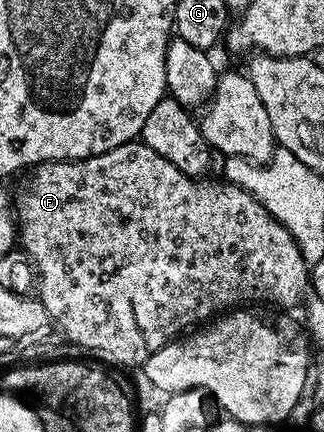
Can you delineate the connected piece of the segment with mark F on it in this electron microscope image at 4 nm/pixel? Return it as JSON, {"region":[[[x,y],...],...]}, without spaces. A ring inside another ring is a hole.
{"region":[[[131,141],[124,145],[116,145],[116,149],[108,149],[108,153],[100,153],[99,155],[90,155],[86,159],[71,159],[69,161],[47,161],[37,164],[25,176],[26,180],[22,183],[22,196],[16,199],[16,235],[20,240],[21,250],[26,252],[26,256],[30,258],[36,272],[36,298],[42,302],[44,309],[48,309],[50,319],[54,322],[55,328],[59,332],[62,331],[75,343],[78,347],[83,347],[86,351],[91,351],[94,355],[99,355],[103,359],[101,362],[115,363],[118,367],[138,367],[141,368],[148,361],[148,357],[152,357],[152,353],[156,353],[158,349],[164,349],[164,345],[173,343],[183,333],[189,332],[191,329],[197,328],[199,325],[205,324],[207,321],[213,320],[215,317],[221,316],[223,313],[229,312],[231,309],[241,308],[243,305],[258,305],[254,303],[275,303],[275,308],[290,309],[286,307],[294,307],[302,299],[302,294],[308,291],[308,265],[304,261],[304,257],[300,253],[300,249],[296,245],[296,241],[285,225],[280,221],[276,221],[276,217],[272,217],[268,213],[268,209],[264,209],[264,205],[260,205],[260,201],[256,201],[256,197],[252,197],[252,193],[245,191],[243,187],[237,187],[236,184],[229,181],[221,181],[222,183],[209,183],[206,177],[191,177],[180,173],[180,169],[176,169],[176,165],[172,165],[172,161],[164,161],[164,157],[160,157],[160,153],[156,153],[156,149],[148,149],[148,145],[141,141]]]}

